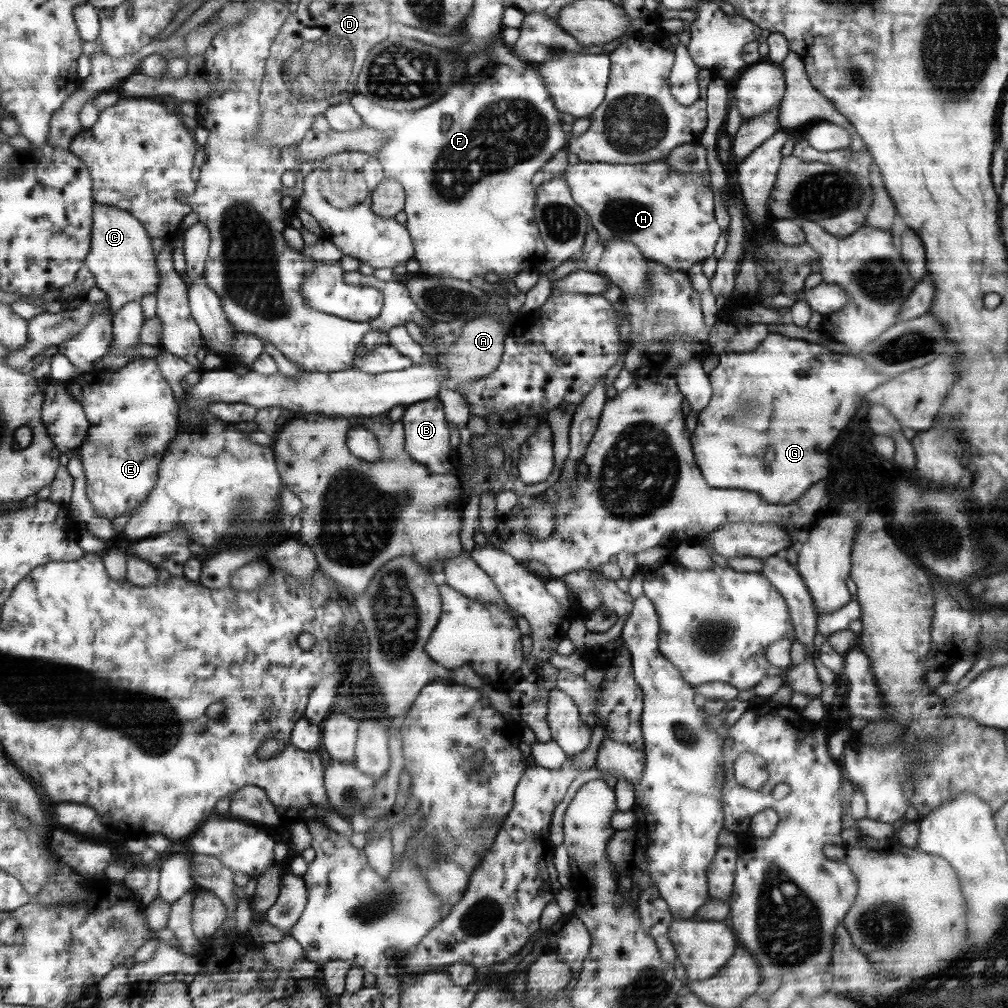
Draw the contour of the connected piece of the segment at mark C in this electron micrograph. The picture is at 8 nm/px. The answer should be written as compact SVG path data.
M96 203L94 220L92 250L86 264L97 276L99 287L112 300L113 314L118 314L130 302L141 301L144 296L157 296L159 272L146 226L126 209L102 203Z

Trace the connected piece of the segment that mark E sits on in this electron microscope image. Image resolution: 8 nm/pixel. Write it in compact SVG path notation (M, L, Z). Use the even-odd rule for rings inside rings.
M136 358L118 372L95 368L91 373L83 374L71 391L73 397L84 404L91 420L89 439L78 448L88 478L87 495L96 512L111 522L136 510L155 490L163 456L178 434L179 406L168 380L154 359Z

